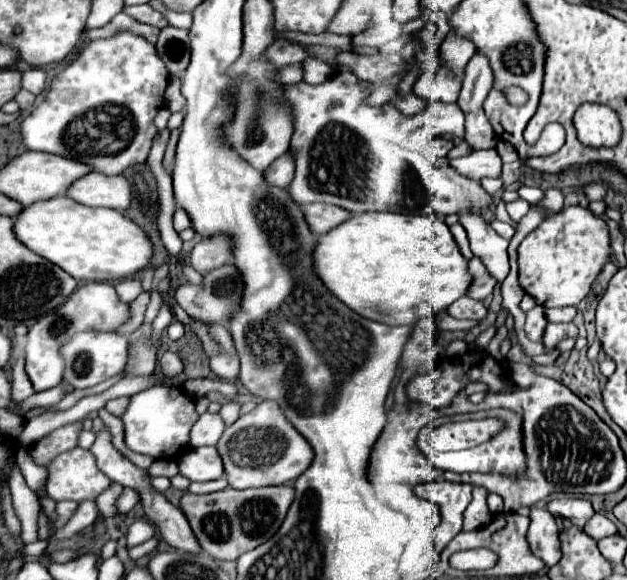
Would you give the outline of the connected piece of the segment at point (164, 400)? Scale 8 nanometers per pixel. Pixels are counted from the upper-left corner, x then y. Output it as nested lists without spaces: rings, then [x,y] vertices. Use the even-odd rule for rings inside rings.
[[[151,387],[129,397],[129,405],[121,415],[125,429],[125,445],[153,459],[175,459],[189,445],[189,431],[197,421],[195,399],[183,387]]]

